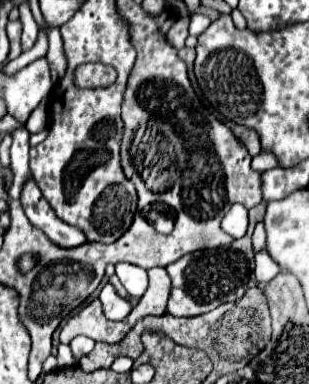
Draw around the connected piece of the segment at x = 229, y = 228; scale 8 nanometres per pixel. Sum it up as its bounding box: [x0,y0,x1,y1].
[223,204,249,238]

